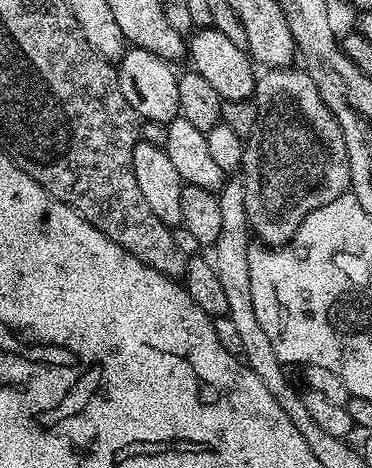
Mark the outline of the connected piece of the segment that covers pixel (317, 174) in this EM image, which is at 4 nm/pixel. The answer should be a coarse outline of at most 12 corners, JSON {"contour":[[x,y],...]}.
{"contour":[[297,65],[255,79],[250,232],[292,240],[348,192],[343,129]]}

